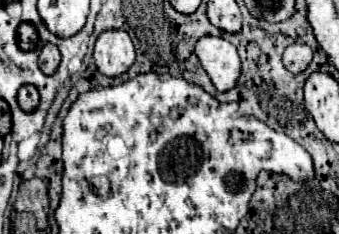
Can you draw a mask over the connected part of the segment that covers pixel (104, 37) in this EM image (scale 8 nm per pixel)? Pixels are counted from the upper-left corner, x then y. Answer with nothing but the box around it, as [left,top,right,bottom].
[94,29,134,77]

